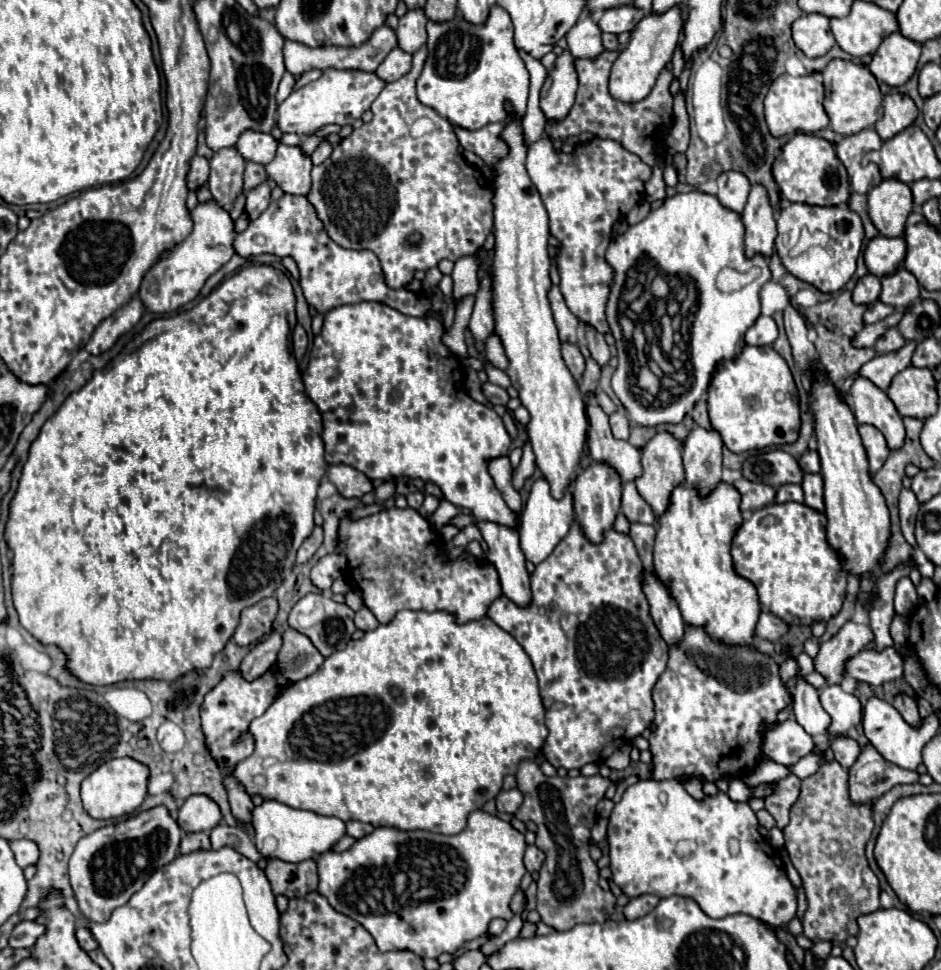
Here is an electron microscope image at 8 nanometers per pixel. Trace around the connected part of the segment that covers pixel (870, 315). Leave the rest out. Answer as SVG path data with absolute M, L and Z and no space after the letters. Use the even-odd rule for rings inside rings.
M876 300L874 304L870 304L870 306L866 308L866 312L864 312L864 324L874 324L874 322L882 320L884 316L888 316L888 314L892 314L892 312L894 312L892 306Z

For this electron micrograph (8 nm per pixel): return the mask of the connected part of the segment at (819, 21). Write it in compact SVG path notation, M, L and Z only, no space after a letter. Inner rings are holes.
M802 14L792 24L792 38L808 58L824 56L834 46L828 22L830 20L822 14Z

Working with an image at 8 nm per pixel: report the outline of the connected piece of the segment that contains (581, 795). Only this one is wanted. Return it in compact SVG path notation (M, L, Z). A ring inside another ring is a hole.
M524 760L518 768L518 790L524 792L524 804L520 806L520 810L516 812L516 818L522 822L536 822L538 830L536 830L536 846L546 854L546 860L540 868L540 878L538 878L538 904L536 910L542 918L542 922L546 922L548 926L556 928L556 930L570 930L576 924L582 922L604 922L610 918L610 914L614 912L616 906L616 898L612 892L604 892L598 886L598 868L596 862L590 858L588 854L588 846L590 846L590 828L596 820L596 804L604 798L608 786L610 786L610 778L602 778L600 774L596 776L578 776L578 778L570 778L570 776L544 776L540 766L534 760Z

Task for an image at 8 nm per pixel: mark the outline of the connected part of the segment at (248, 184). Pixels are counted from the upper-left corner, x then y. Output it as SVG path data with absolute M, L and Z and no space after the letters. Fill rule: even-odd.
M248 162L246 164L246 172L244 172L244 190L250 192L252 188L260 186L262 182L266 182L266 172L264 172L264 166L262 164L252 164Z

